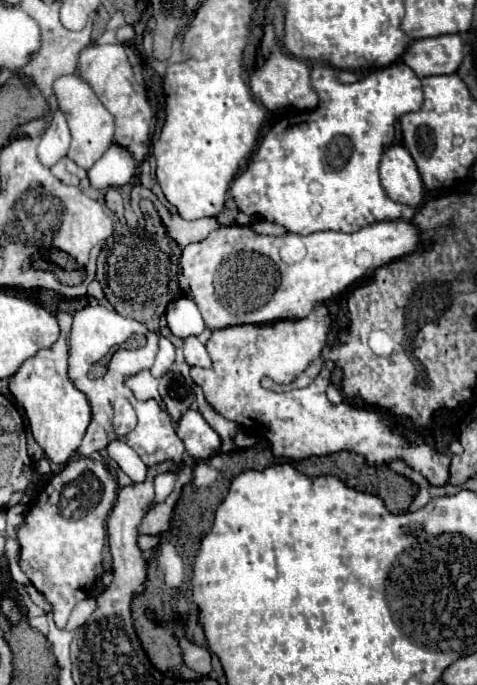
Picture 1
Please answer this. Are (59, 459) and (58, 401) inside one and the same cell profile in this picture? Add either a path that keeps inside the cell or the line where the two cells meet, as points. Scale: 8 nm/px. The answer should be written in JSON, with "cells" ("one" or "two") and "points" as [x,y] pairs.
{"cells":"one","points":[[66,425]]}

